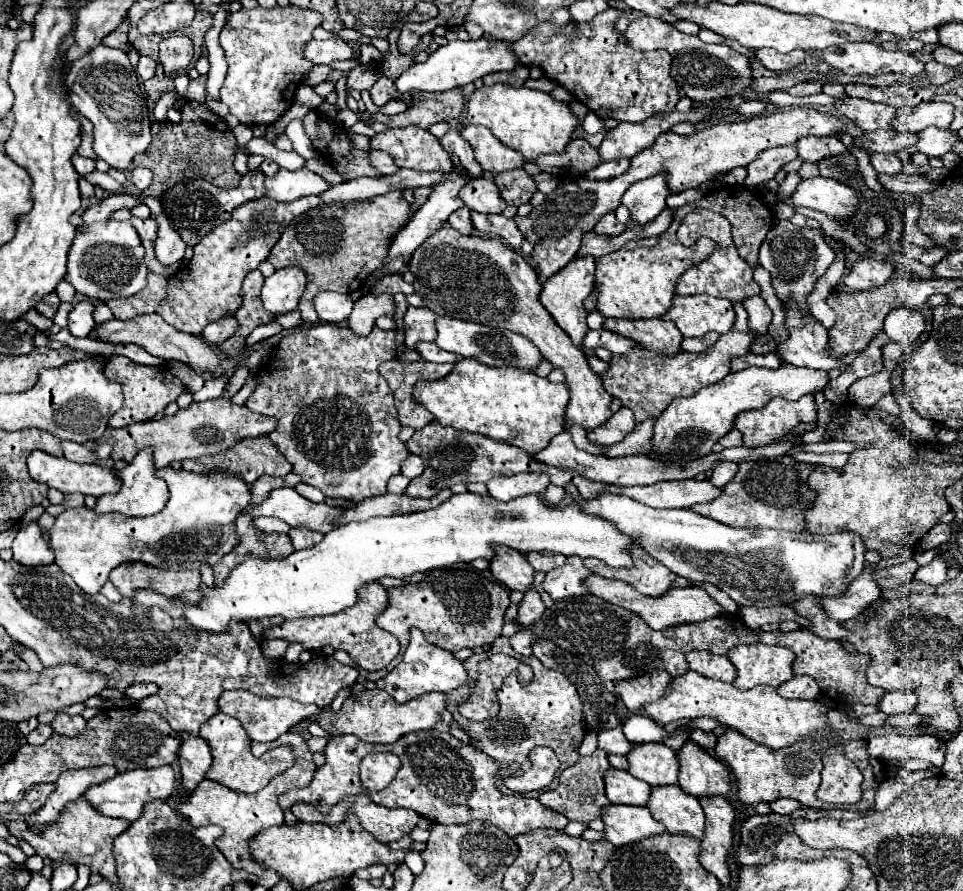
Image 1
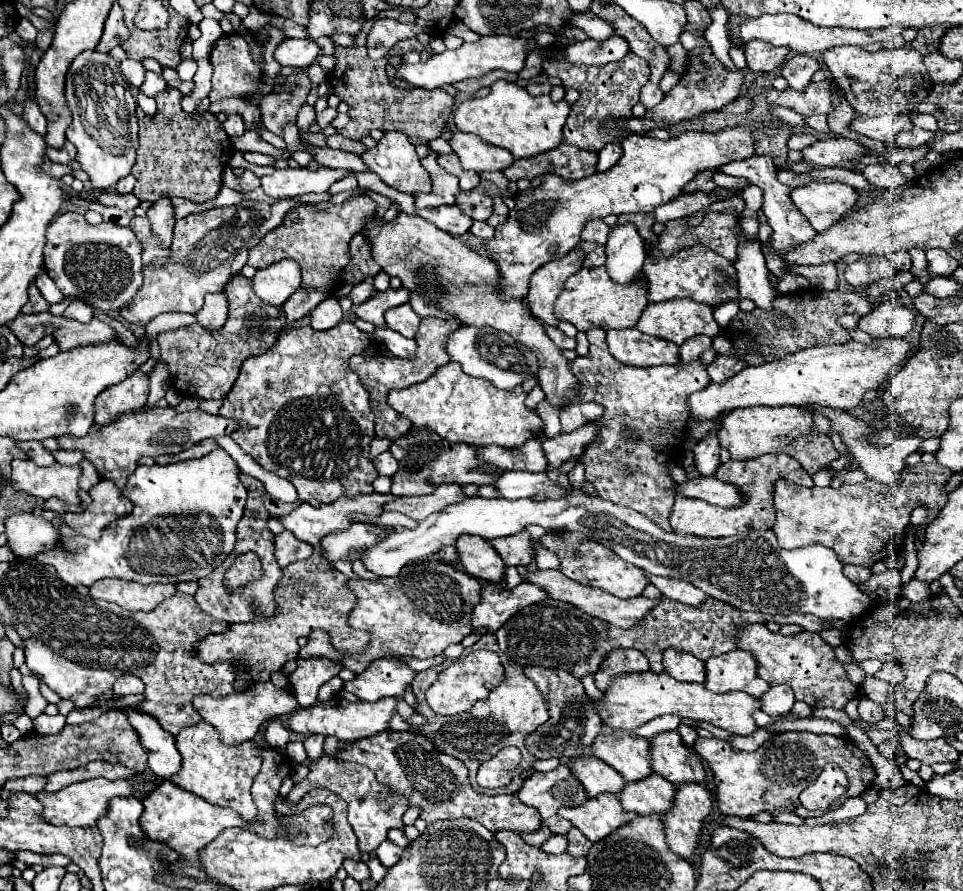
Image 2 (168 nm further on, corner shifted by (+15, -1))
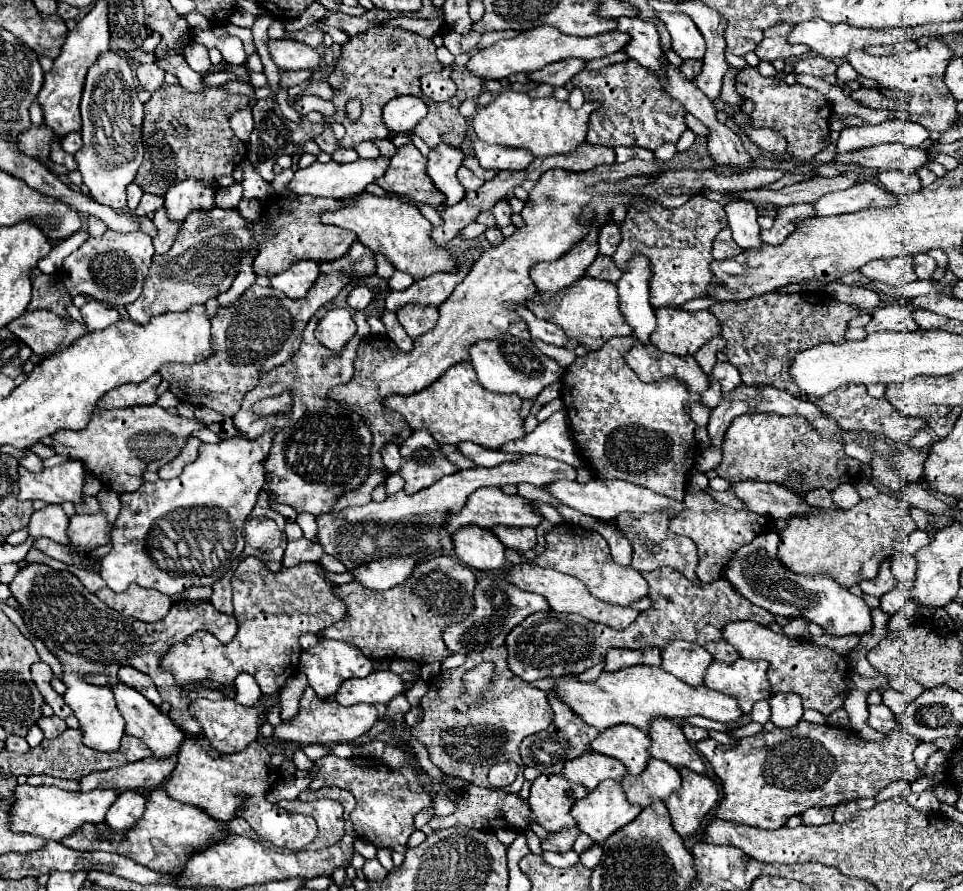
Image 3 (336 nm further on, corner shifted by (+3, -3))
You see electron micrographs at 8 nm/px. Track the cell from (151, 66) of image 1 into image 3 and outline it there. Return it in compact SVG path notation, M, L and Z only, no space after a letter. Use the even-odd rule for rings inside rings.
M151 63L151 65L139 65L137 67L137 79L139 79L139 85L143 89L147 89L149 93L157 91L163 83L163 75L165 71L157 65L157 63Z

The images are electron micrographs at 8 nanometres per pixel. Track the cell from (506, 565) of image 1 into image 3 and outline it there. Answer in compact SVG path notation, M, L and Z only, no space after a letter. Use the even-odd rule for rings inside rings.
M461 527L451 535L451 539L457 559L465 565L487 573L503 573L505 547L491 529Z

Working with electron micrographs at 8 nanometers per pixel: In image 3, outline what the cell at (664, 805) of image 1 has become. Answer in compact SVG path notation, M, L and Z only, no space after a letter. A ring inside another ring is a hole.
M653 757L649 759L641 775L627 775L621 781L627 799L641 807L651 805L657 799L665 801L679 785L681 785L679 771L675 767L669 767L669 763Z

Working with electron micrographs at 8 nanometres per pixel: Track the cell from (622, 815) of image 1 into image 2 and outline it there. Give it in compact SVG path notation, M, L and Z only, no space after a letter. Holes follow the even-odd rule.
M611 793L589 799L579 807L561 807L559 815L569 819L593 843L605 839L609 833L617 831L635 817L635 813L625 811L619 799Z

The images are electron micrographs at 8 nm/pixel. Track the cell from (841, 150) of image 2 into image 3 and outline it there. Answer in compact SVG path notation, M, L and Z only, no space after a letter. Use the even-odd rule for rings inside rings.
M891 143L891 145L861 149L847 155L835 155L835 161L845 165L863 165L869 169L917 173L917 169L925 167L931 161L931 157L925 147L905 147Z

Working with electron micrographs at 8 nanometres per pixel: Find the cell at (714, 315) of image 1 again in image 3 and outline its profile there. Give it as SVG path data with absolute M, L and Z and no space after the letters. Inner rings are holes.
M675 307L655 309L657 329L651 333L651 343L671 355L693 355L713 335L721 333L719 321L709 311L681 311Z

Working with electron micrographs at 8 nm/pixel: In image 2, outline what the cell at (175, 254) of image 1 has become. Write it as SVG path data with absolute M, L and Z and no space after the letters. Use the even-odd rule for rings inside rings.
M163 197L157 203L153 203L153 207L147 211L147 219L149 219L151 231L159 239L161 247L169 249L171 241L173 241L173 225L175 225L173 207L171 207L169 197Z

